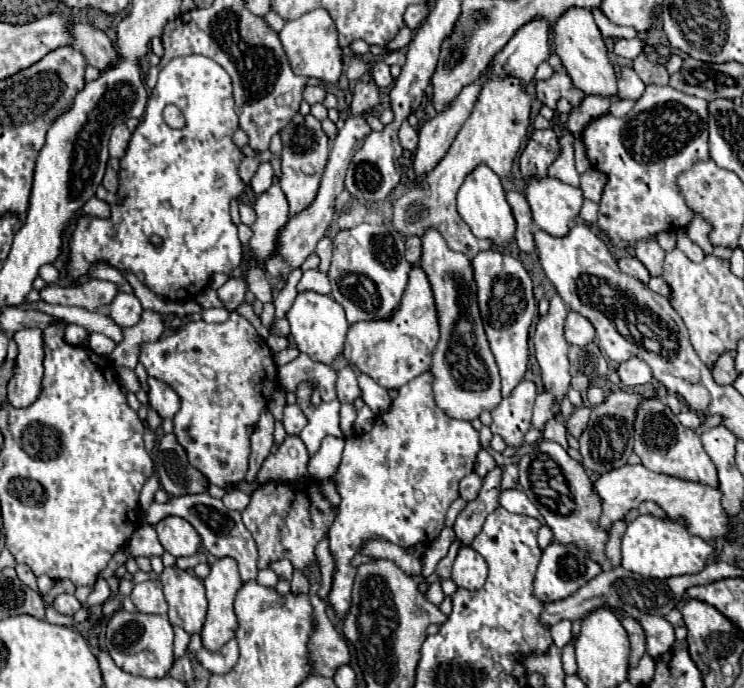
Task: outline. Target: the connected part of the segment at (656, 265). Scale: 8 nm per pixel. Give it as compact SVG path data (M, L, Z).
M641 242L635 246L635 256L639 262L649 270L651 276L663 276L663 260L665 260L665 250L655 242Z

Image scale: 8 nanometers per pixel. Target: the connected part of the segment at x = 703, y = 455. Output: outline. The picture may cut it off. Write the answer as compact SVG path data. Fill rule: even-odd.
M651 398L651 400L645 400L645 404L641 404L635 420L633 450L641 458L641 464L651 472L675 476L689 482L699 482L711 488L717 488L719 484L717 468L707 456L707 452L703 450L701 438L693 430L681 426L677 416L671 414L671 410L659 398Z

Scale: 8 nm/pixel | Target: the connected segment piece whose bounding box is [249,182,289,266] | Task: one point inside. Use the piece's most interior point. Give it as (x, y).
(271, 207)

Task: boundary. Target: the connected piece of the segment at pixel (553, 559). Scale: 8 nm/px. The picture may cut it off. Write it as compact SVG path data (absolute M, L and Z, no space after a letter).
M551 542L541 556L537 576L535 576L535 596L543 602L553 602L553 600L563 600L577 592L581 586L585 586L589 580L599 576L603 572L603 566L591 558L591 554L577 544L561 544L561 542Z

